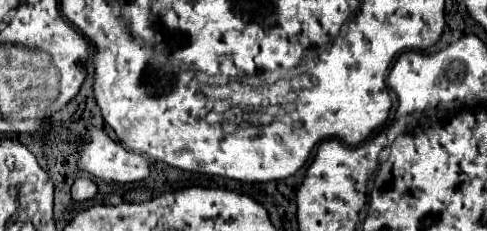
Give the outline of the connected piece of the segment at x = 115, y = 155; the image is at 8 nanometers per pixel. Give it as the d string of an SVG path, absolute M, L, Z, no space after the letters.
M90 127L90 143L82 151L78 163L102 181L132 183L148 177L148 163L142 155L124 149L96 127Z

